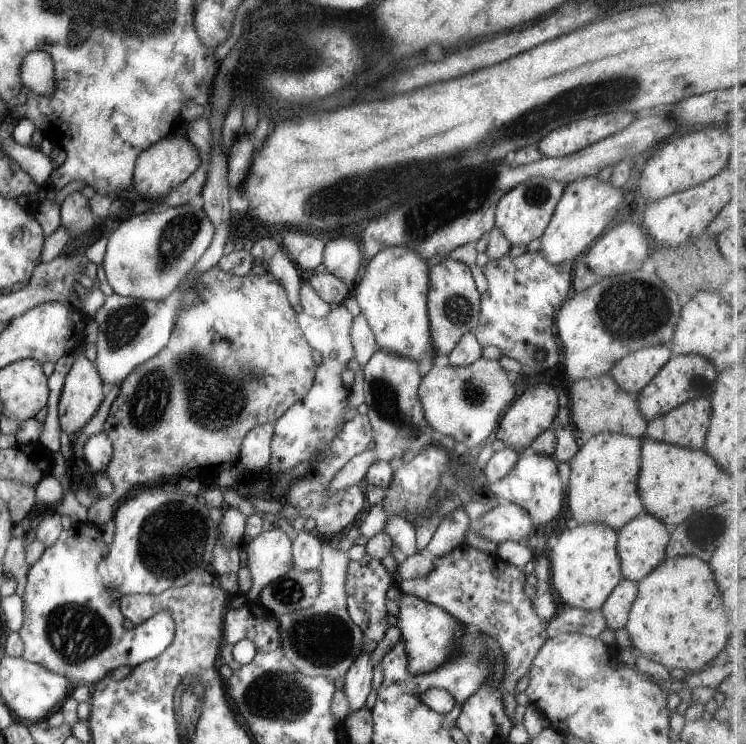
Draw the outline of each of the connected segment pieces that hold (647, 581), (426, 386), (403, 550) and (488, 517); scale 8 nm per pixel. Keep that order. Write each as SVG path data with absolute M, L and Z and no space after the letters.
M692 556L666 557L656 568L638 582L638 596L631 606L627 630L633 646L648 658L669 669L682 668L688 674L701 671L724 650L727 645L726 610L720 598L716 580L706 562Z
M480 357L466 367L433 365L422 378L418 395L424 416L432 429L444 436L451 436L456 444L466 444L471 450L496 430L502 412L516 396L514 385L508 378L508 372L500 367L499 360Z
M390 514L386 518L384 531L396 542L394 558L396 562L404 562L408 556L417 554L415 526L398 514Z
M504 500L478 520L471 522L470 527L478 532L478 536L494 542L497 546L506 541L518 543L524 536L529 537L534 530L528 511Z

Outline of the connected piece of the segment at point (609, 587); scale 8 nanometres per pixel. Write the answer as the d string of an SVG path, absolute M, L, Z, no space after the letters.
M604 523L578 524L565 529L555 547L546 549L551 568L552 590L572 607L598 610L623 579L617 551L618 533Z

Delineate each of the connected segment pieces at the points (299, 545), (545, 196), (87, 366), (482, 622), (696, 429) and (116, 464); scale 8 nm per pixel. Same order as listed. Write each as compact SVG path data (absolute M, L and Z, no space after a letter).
M301 531L292 541L292 562L301 570L320 569L323 538L315 532Z
M534 176L526 182L520 182L500 198L495 212L496 230L500 230L511 247L528 246L531 241L543 236L564 190L565 185L562 182L548 178Z
M85 346L75 348L74 352L76 360L66 376L58 406L61 431L73 437L94 417L96 410L105 400L105 392L107 391L104 378L100 376L96 364L90 362L85 356Z
M465 542L440 558L432 557L432 572L426 578L404 579L399 588L404 594L414 594L417 598L446 610L457 621L477 627L480 632L486 632L488 636L498 640L505 658L505 671L501 680L505 713L513 725L517 724L514 720L516 684L528 672L534 657L547 641L547 622L540 620L532 608L531 598L524 594L525 582L526 576L521 569L504 562L497 555L488 556Z
M710 398L686 401L646 425L642 438L681 447L702 449L711 419Z
M216 265L199 276L199 279L195 282L195 289L200 296L200 302L178 310L178 318L176 318L176 324L174 324L167 346L160 350L154 358L150 358L142 364L136 364L135 368L130 370L130 374L124 378L120 385L120 394L114 400L108 419L104 422L104 433L108 434L108 439L112 442L113 447L112 460L108 462L108 468L104 470L105 476L110 478L110 482L114 486L112 494L108 496L108 504L112 504L113 507L116 507L126 498L128 490L134 488L134 486L142 486L142 484L155 486L158 477L174 478L174 476L178 476L178 478L199 479L203 482L207 479L214 480L217 475L225 470L237 467L246 433L264 423L274 424L290 406L294 406L296 402L304 398L304 394L308 394L310 386L314 383L317 366L313 360L313 354L315 353L306 341L300 326L298 326L298 315L288 301L288 294L280 282L272 276L272 273L267 272L259 276L250 272L247 275L240 276L224 272Z

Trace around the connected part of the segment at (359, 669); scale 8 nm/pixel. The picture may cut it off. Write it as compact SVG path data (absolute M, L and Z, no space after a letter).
M363 649L344 676L343 690L349 703L349 714L362 709L371 693L374 666L370 662L370 655Z

